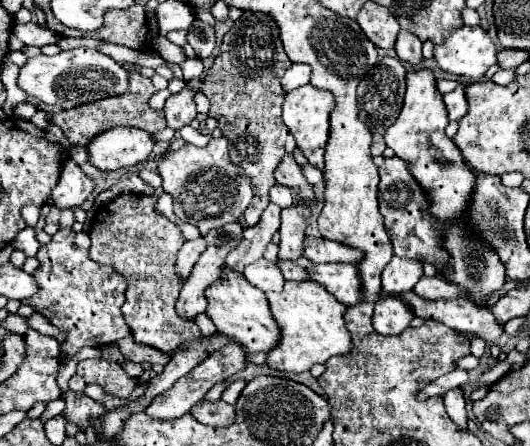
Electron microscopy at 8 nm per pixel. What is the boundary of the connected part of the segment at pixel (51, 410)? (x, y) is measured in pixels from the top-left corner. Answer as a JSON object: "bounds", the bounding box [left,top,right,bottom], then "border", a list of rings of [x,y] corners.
{"bounds":[40,399,64,423],"border":[[[56,399],[56,401],[52,401],[52,403],[48,403],[48,405],[46,405],[46,409],[44,409],[44,413],[42,413],[40,421],[42,421],[42,423],[46,423],[46,419],[52,419],[52,417],[60,415],[62,411],[64,411],[64,401],[62,401],[62,399]]]}

